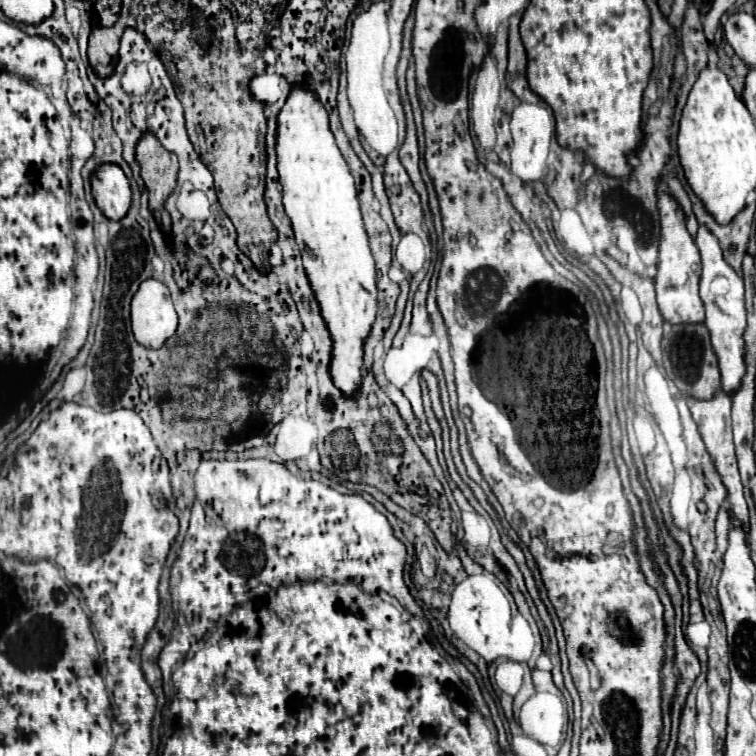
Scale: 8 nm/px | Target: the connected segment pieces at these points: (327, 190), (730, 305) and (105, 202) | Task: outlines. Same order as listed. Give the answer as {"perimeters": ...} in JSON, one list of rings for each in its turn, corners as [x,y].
{"perimeters":[[[[293,88],[279,114],[277,170],[283,184],[283,206],[293,224],[305,272],[333,336],[333,382],[343,394],[353,396],[361,382],[363,340],[377,308],[375,262],[363,230],[351,172],[329,130],[327,112],[311,90]]],[[[703,224],[699,226],[695,244],[701,252],[701,264],[703,264],[699,294],[701,294],[701,300],[705,306],[705,326],[711,332],[711,344],[719,358],[721,386],[723,386],[723,390],[733,394],[739,388],[739,382],[745,374],[743,330],[747,326],[747,312],[745,312],[745,304],[743,304],[743,278],[725,262],[719,240],[707,226],[703,226]]],[[[101,166],[93,178],[93,198],[97,208],[109,220],[123,220],[131,208],[131,188],[119,166]]]]}

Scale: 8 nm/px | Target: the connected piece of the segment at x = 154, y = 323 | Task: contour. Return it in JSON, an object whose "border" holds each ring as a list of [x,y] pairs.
{"border":[[[145,280],[131,302],[135,340],[145,348],[161,348],[177,330],[177,312],[169,288],[159,280]]]}

